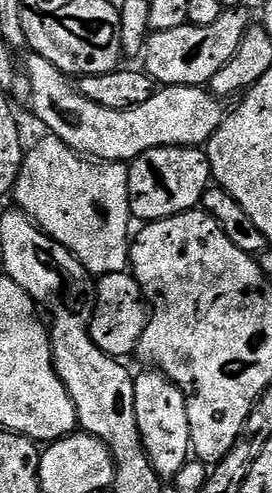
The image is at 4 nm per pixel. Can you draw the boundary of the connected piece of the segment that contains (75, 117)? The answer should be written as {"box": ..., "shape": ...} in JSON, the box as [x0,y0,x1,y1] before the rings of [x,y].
{"box":[25,54,227,163],"shape":[[[30,54],[25,63],[25,75],[29,78],[29,107],[33,115],[46,127],[48,134],[54,139],[63,141],[78,155],[86,156],[94,161],[120,163],[137,159],[147,149],[156,147],[201,147],[208,144],[209,139],[219,129],[221,120],[227,114],[222,100],[205,87],[167,87],[154,90],[151,101],[143,101],[135,109],[107,109],[95,101],[91,101],[47,57]]]}

